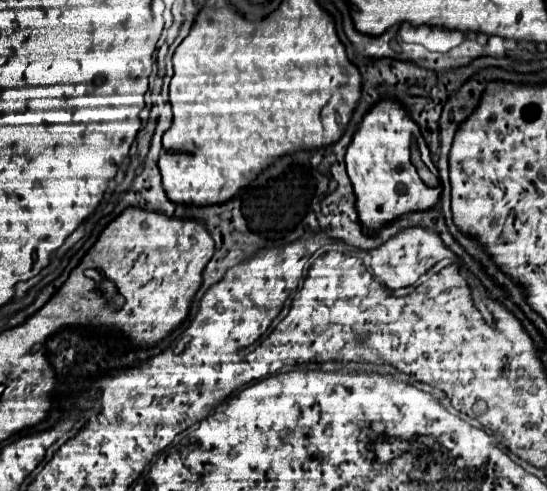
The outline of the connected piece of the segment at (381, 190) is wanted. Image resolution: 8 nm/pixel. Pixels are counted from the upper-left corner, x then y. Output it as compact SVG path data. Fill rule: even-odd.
M384 100L378 102L362 120L358 132L354 134L348 152L346 152L346 168L348 176L354 186L356 196L356 210L362 222L364 234L376 234L376 230L382 230L382 226L394 222L396 218L408 214L408 212L426 212L436 206L442 190L440 188L428 188L414 164L410 162L410 150L412 144L420 150L422 162L438 174L436 166L430 160L430 150L420 134L420 128L410 120L406 110L398 106L398 102Z

